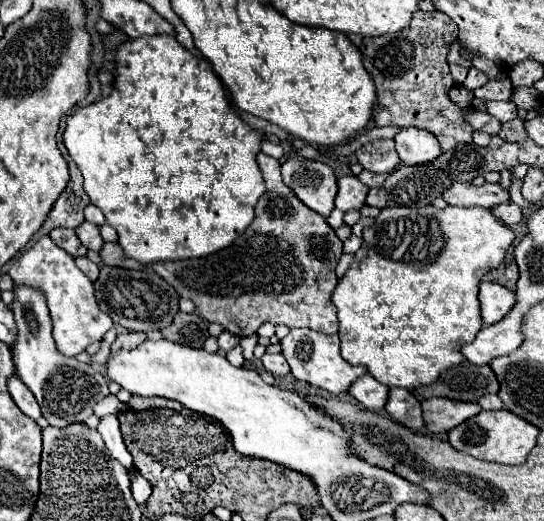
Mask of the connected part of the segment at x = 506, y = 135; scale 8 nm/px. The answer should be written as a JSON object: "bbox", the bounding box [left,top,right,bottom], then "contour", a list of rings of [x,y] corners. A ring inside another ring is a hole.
{"bbox":[499,119,527,143],"contour":[[[513,119],[509,123],[503,123],[503,129],[499,131],[499,137],[509,141],[509,143],[517,143],[517,141],[523,141],[527,139],[527,131],[525,131],[525,125],[523,125],[523,119]]]}

